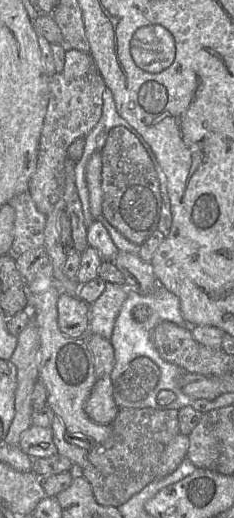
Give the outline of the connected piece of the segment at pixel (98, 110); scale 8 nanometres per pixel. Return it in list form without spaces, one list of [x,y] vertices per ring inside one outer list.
[[[66,48],[65,65],[61,73],[49,78],[49,103],[38,144],[36,171],[29,181],[29,193],[37,209],[46,216],[63,197],[64,163],[69,146],[84,138],[102,116],[105,82],[90,53]]]

